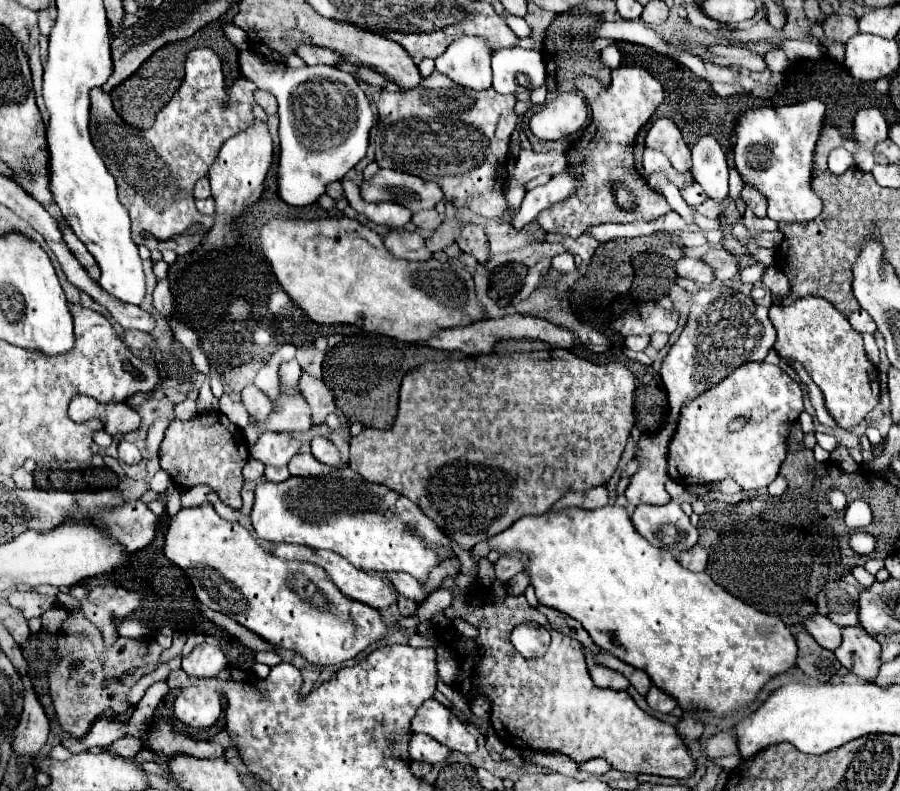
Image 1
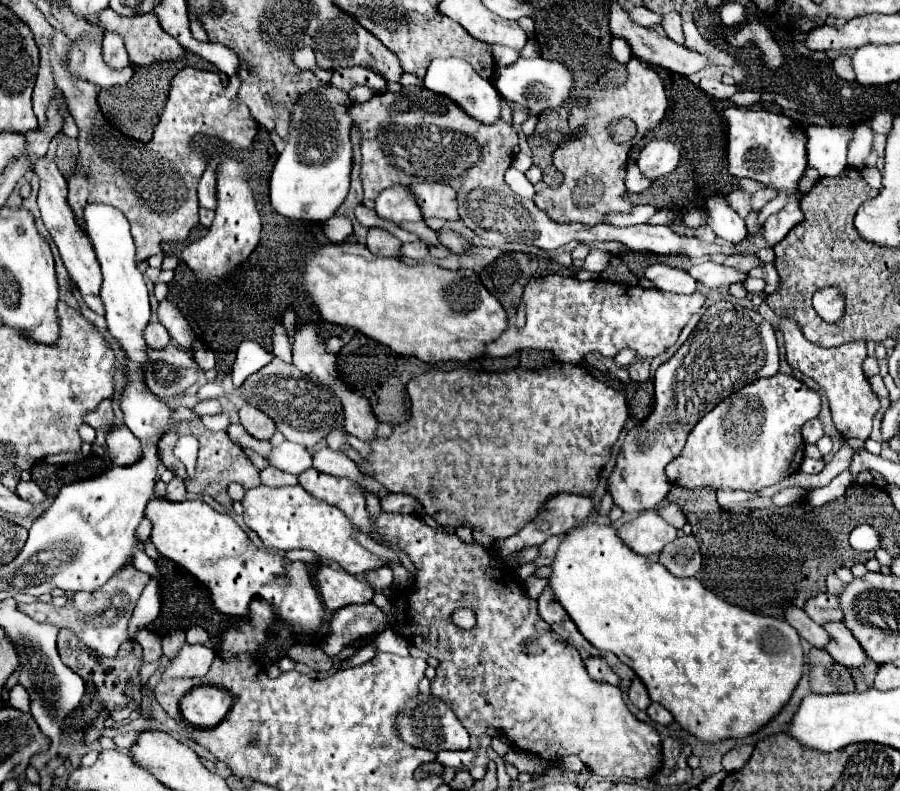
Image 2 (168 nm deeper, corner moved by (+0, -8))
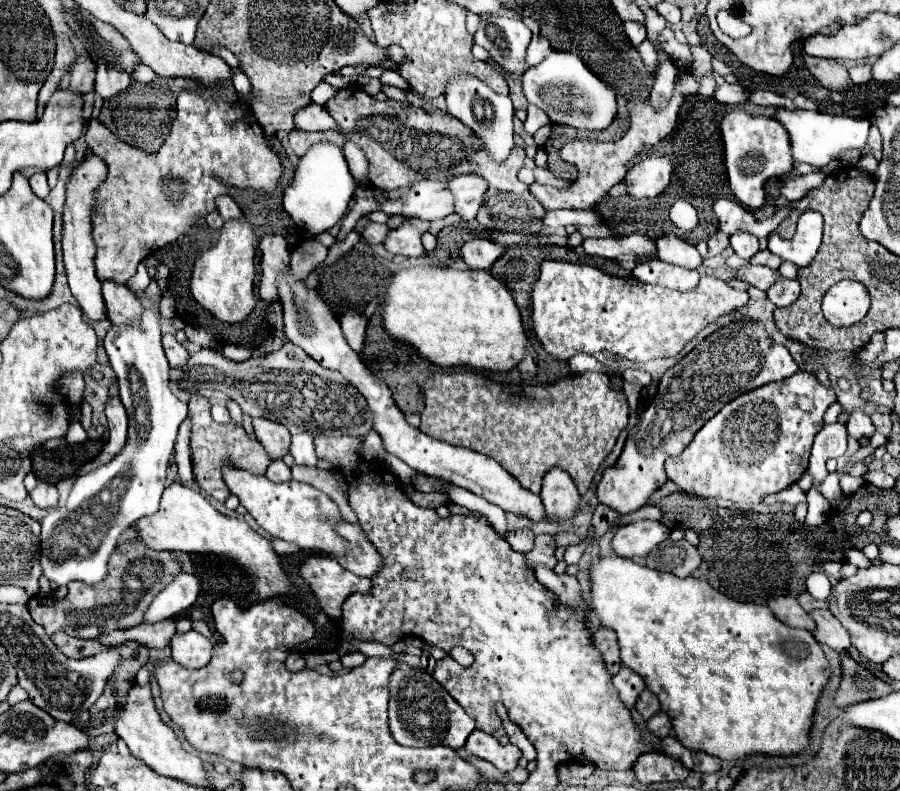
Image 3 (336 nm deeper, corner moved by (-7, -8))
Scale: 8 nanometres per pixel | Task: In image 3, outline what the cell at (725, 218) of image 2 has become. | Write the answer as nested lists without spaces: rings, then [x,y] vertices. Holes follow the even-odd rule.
[[[739,232],[731,236],[731,248],[743,260],[751,260],[759,252],[759,240],[747,232]]]

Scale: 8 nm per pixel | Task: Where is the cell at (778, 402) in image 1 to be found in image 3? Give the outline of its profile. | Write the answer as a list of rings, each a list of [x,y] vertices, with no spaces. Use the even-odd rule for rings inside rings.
[[[797,372],[795,376],[779,384],[767,384],[763,388],[745,392],[743,396],[731,400],[731,404],[723,406],[719,410],[719,416],[713,416],[707,424],[703,424],[703,428],[695,434],[691,444],[679,456],[673,456],[665,462],[667,478],[681,486],[687,494],[759,504],[765,496],[785,490],[803,476],[809,464],[813,440],[823,428],[823,414],[835,400],[835,392],[831,388],[821,386],[811,372]],[[799,396],[809,396],[815,402],[815,408],[811,412],[799,410]]]

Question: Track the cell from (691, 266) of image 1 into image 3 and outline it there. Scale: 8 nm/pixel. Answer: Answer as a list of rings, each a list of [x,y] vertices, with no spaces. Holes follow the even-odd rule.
[[[747,266],[747,268],[741,268],[737,270],[735,274],[739,280],[747,282],[749,286],[755,286],[759,290],[769,290],[775,282],[779,282],[783,276],[779,274],[779,270],[771,270],[767,266]]]

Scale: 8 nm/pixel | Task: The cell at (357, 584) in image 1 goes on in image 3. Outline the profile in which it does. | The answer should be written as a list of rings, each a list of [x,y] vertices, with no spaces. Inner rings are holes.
[[[313,556],[303,566],[303,578],[311,586],[319,606],[329,618],[341,618],[341,606],[353,592],[369,592],[371,580],[345,570],[333,556]]]

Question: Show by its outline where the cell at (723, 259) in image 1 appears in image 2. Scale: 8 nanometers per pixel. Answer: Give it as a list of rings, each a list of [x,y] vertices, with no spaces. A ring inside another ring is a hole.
[[[746,254],[746,256],[728,256],[724,260],[724,266],[734,268],[738,272],[750,272],[760,260],[756,258],[756,254]]]

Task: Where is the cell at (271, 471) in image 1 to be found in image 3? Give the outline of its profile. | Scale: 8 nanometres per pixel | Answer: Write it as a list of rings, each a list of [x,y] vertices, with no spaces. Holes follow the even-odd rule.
[[[275,460],[275,462],[269,464],[265,476],[269,480],[273,480],[273,482],[283,482],[283,480],[289,480],[291,478],[291,470],[289,470],[289,466],[283,460]]]

